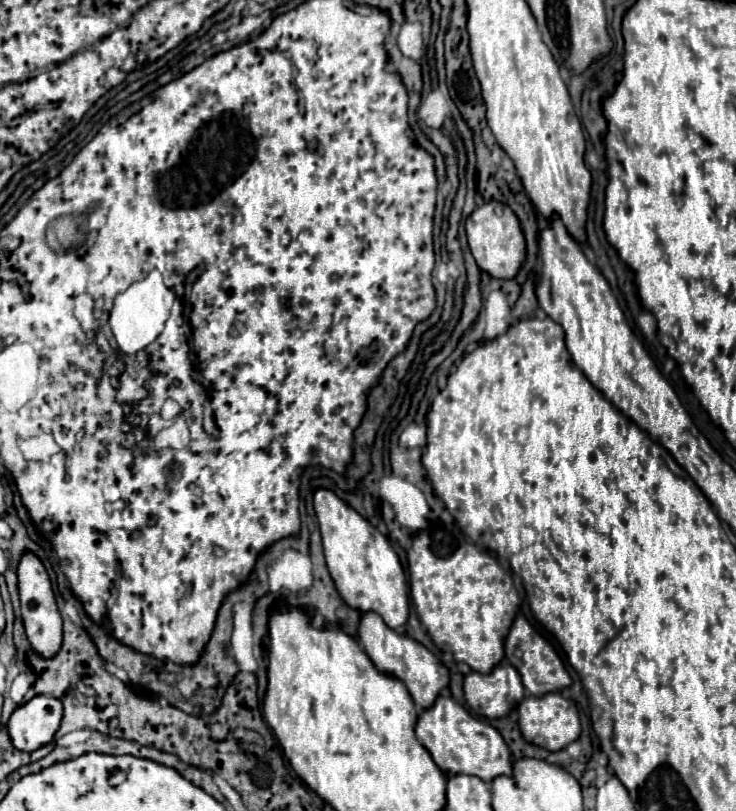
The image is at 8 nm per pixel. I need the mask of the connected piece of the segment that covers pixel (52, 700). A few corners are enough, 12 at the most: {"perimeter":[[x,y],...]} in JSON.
{"perimeter":[[37,695],[13,711],[7,731],[19,751],[53,741],[63,703]]}

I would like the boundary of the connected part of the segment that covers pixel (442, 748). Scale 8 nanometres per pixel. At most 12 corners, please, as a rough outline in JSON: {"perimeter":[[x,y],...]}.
{"perimeter":[[449,695],[415,735],[445,775],[511,775],[499,731]]}

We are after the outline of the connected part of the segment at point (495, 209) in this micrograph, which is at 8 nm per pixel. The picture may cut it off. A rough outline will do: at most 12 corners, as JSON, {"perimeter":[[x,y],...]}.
{"perimeter":[[499,201],[465,223],[481,271],[513,279],[525,259],[515,213]]}

